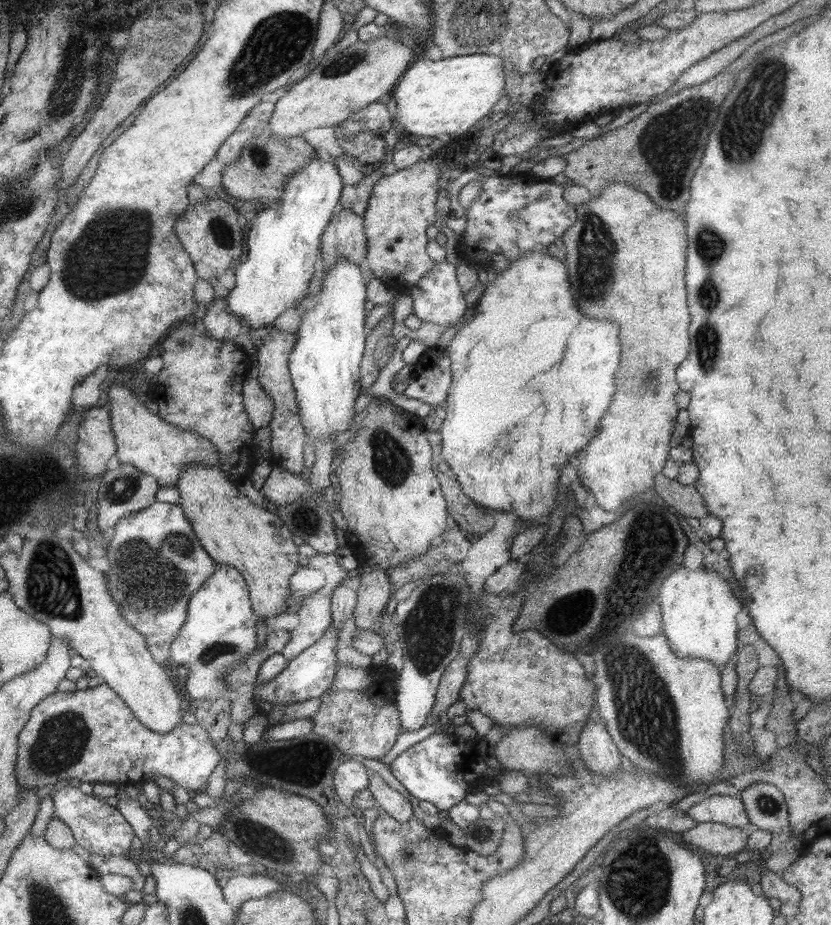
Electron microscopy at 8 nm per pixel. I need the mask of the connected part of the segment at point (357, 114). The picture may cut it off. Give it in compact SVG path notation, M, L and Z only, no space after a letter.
M379 101L354 111L346 121L336 127L342 128L346 136L354 136L364 130L370 130L376 136L383 136L392 128L394 122L394 114L388 110L384 101Z

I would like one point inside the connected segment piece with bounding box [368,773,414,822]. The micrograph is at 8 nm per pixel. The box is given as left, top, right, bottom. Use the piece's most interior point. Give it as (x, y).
(392, 801)

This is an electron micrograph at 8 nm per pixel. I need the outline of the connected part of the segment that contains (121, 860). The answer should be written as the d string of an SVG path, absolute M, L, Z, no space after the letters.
M90 854L92 868L100 875L118 874L132 878L133 888L142 891L146 876L142 875L137 867L135 856L110 856L105 857L100 854Z

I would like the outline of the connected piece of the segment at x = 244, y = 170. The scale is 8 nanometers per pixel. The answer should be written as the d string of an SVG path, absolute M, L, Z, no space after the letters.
M268 131L262 132L243 146L237 162L222 167L220 186L226 194L243 201L254 199L272 203L282 197L285 181L311 162L313 156L316 156L316 151L301 136L277 138Z

